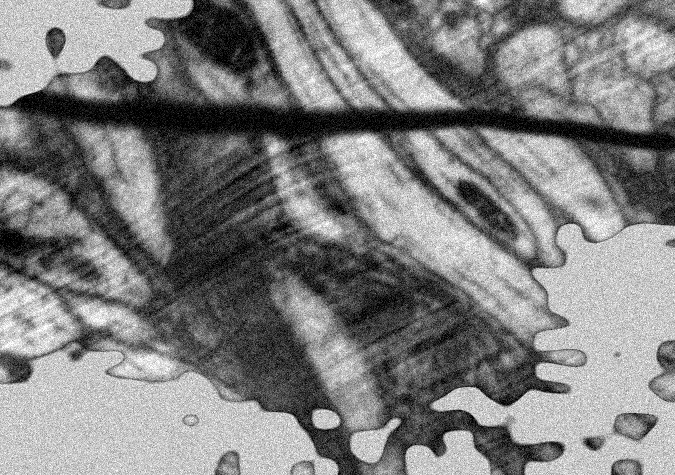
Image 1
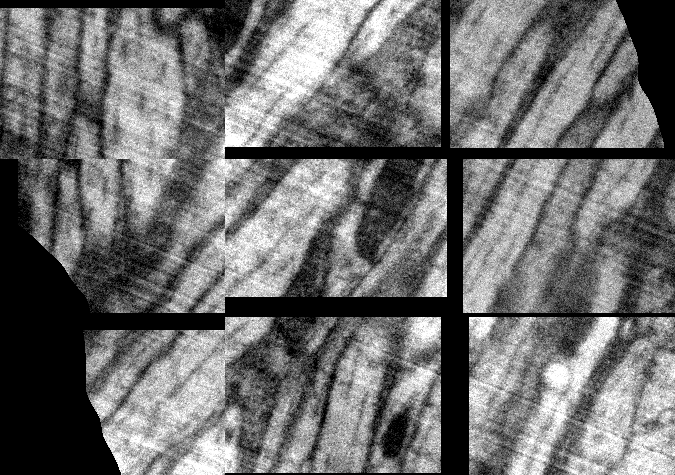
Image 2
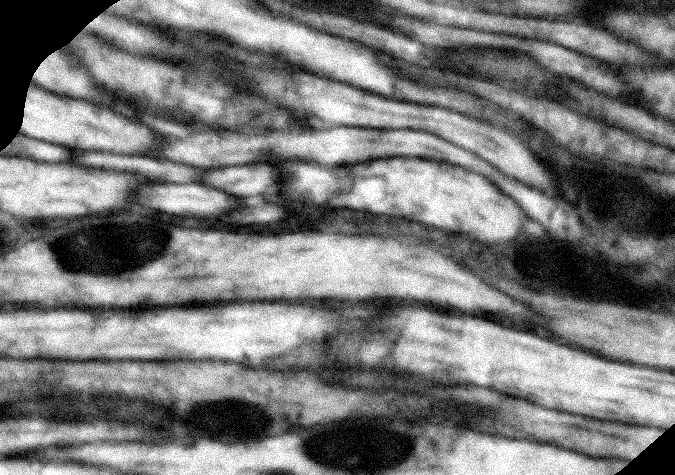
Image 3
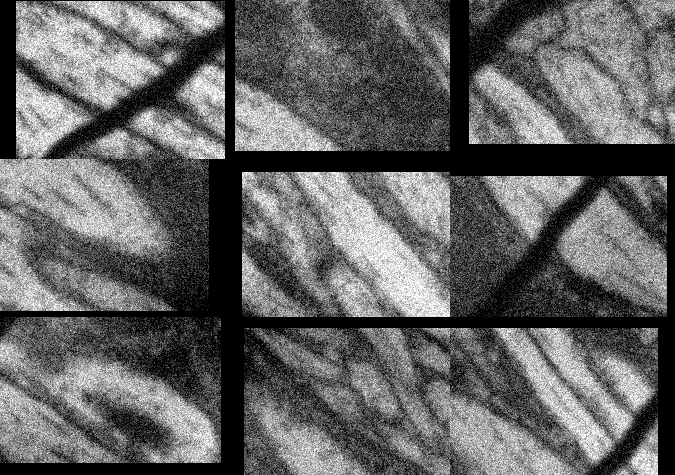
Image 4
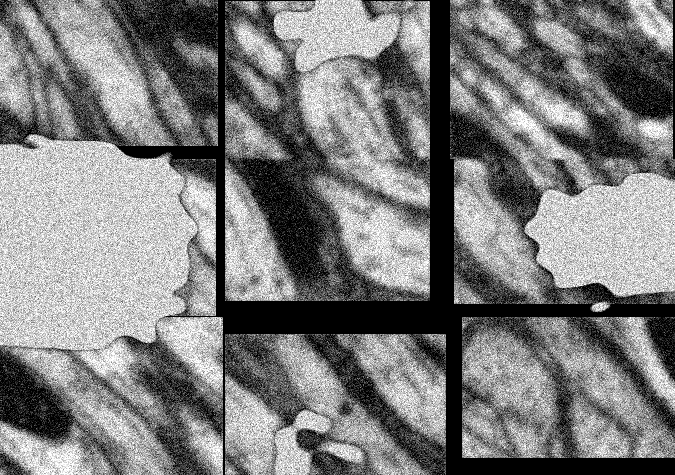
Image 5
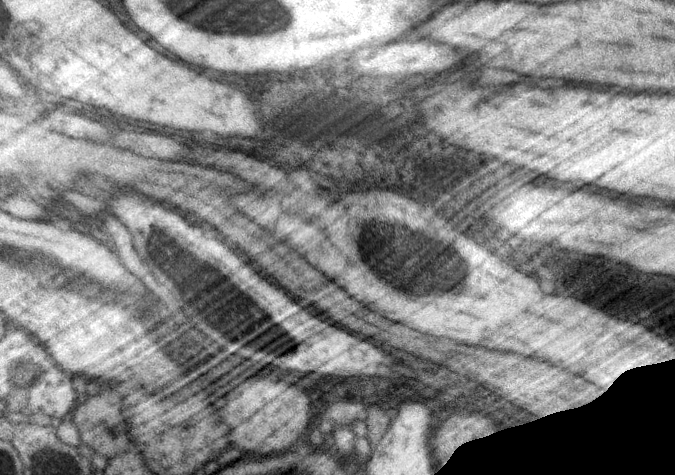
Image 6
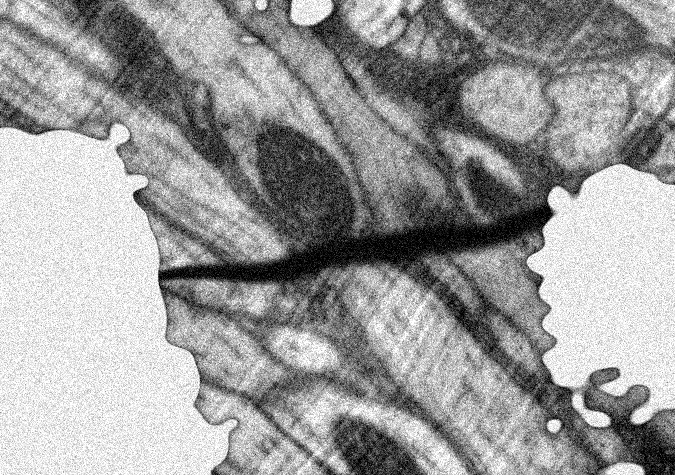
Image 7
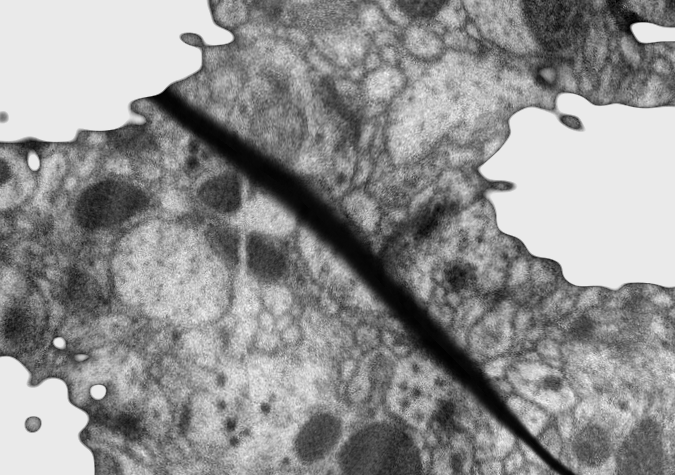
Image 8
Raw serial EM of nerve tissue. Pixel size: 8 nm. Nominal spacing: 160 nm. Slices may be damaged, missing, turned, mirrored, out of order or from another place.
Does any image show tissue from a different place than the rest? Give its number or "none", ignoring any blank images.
8

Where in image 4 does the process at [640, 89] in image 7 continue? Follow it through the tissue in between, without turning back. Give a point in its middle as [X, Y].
[656, 2]

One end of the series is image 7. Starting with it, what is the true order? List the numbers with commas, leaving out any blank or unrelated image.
7, 6, 4, 1, 2, 5, 3

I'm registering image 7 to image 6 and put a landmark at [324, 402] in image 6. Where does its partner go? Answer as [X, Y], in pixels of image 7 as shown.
[459, 76]

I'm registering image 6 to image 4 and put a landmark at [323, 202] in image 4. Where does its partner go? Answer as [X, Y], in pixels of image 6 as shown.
[180, 299]

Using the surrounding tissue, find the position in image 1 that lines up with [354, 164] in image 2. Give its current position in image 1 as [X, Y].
[260, 180]

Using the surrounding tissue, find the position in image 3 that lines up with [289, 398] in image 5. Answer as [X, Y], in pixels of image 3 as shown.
[296, 276]

